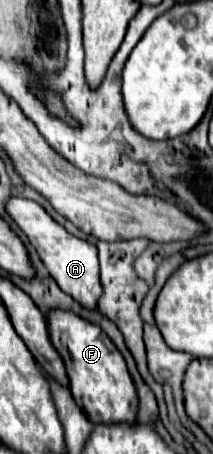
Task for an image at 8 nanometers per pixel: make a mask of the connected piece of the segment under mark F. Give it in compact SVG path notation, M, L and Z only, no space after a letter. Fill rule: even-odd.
M51 311L47 315L49 337L53 347L65 361L69 375L69 391L77 405L83 409L93 425L115 425L137 421L137 391L127 371L123 355L117 351L113 341L101 331L101 327L77 317L71 311Z

